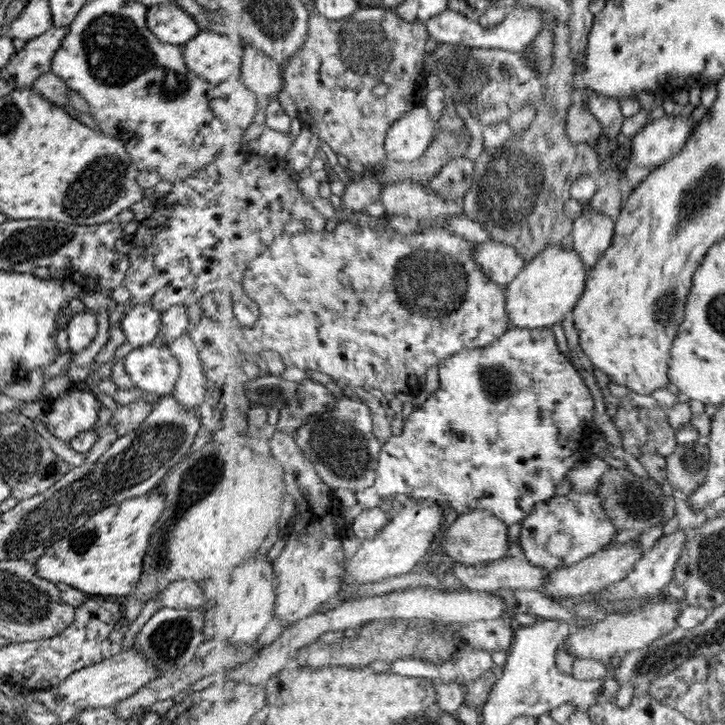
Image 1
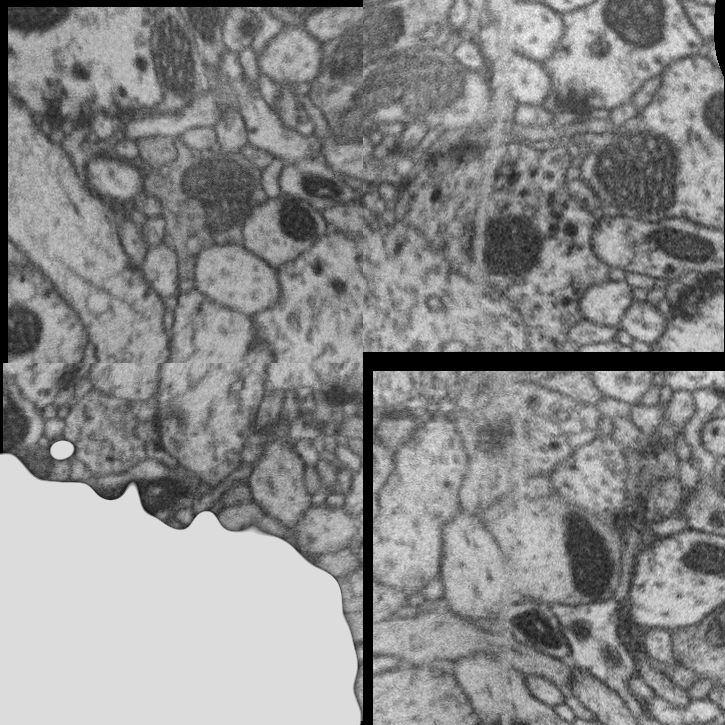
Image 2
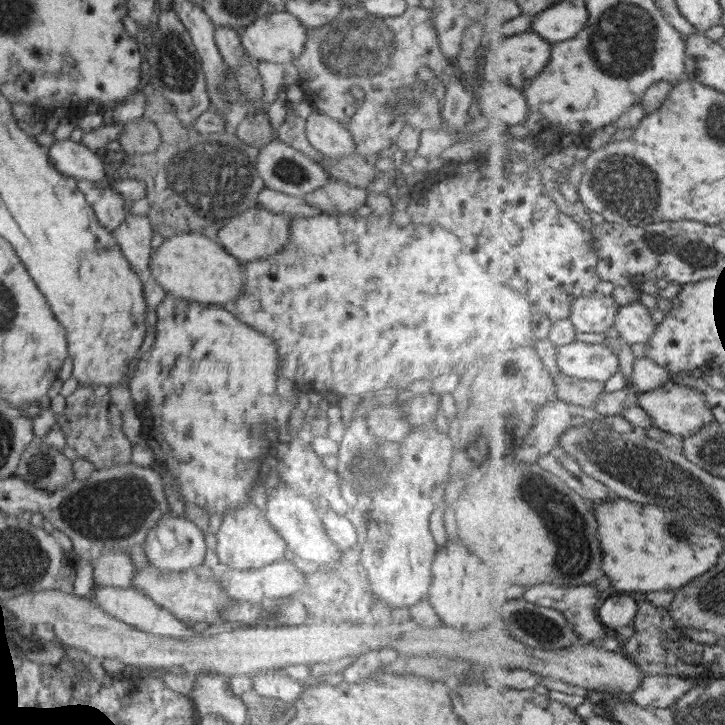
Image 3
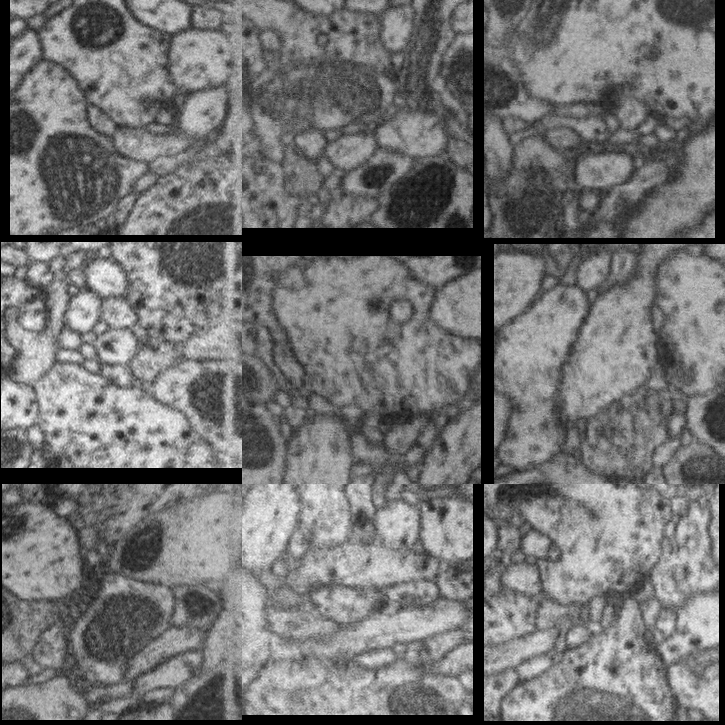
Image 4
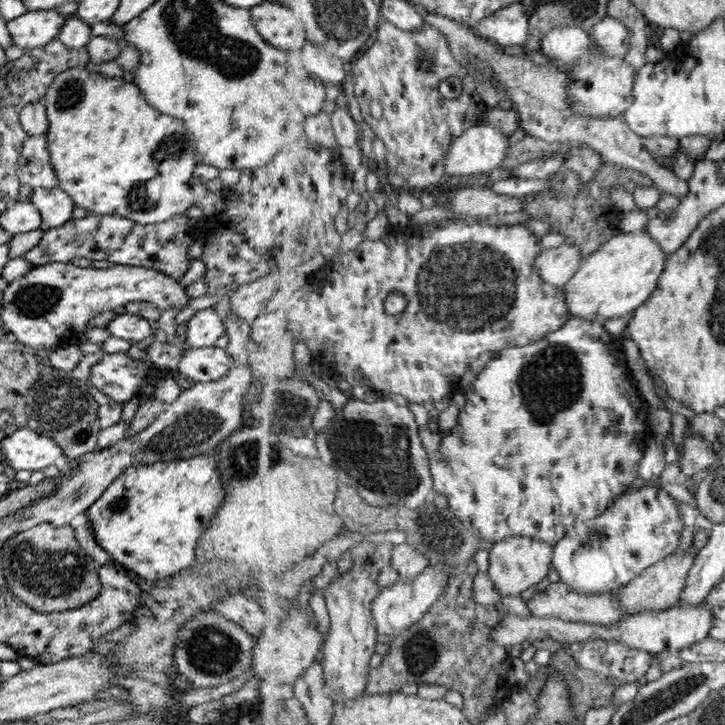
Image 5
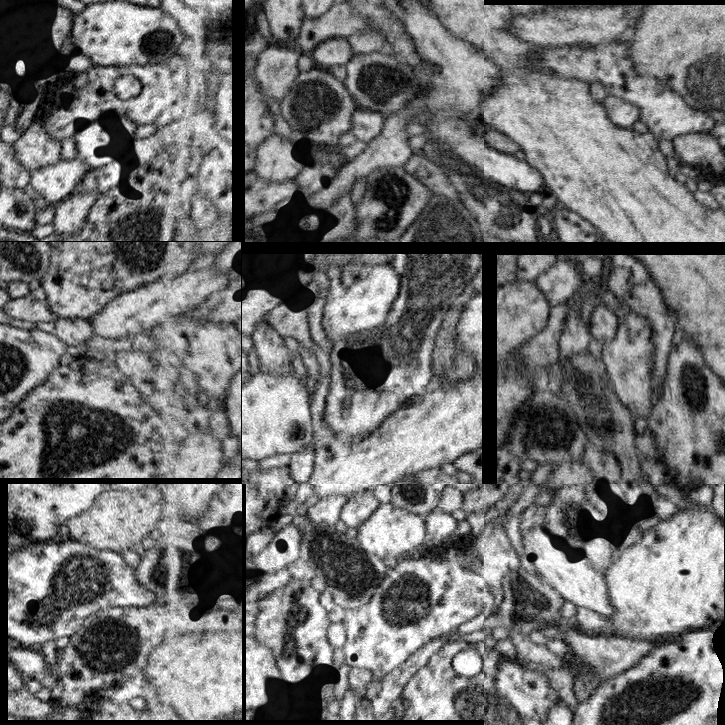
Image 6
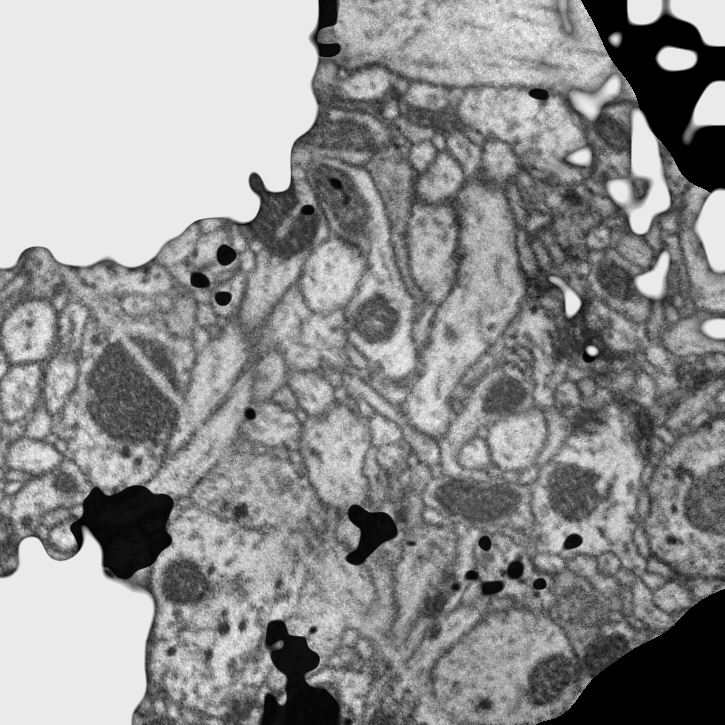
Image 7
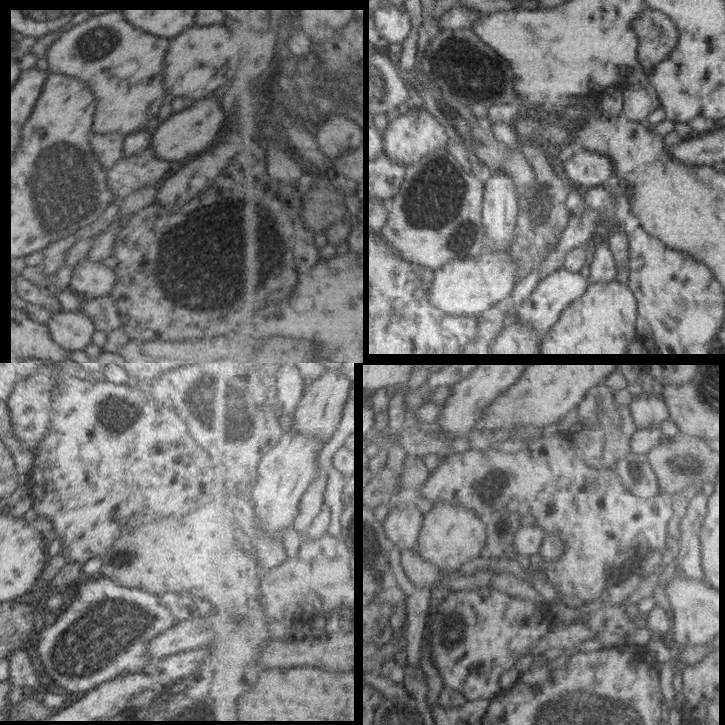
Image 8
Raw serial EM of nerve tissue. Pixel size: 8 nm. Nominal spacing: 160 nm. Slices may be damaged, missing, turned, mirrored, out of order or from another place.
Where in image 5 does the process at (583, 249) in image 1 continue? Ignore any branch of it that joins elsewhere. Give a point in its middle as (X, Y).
(708, 190)

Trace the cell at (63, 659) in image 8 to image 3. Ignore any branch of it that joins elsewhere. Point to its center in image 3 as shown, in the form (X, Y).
(578, 604)

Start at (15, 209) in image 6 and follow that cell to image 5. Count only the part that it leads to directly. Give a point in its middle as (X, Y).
(204, 328)

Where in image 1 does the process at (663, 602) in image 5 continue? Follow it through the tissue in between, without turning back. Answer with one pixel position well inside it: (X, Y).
(609, 567)

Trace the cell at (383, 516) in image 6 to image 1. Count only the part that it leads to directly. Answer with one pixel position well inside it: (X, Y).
(480, 537)

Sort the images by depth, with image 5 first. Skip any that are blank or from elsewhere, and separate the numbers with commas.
5, 1, 3, 2, 4, 8, 7, 6

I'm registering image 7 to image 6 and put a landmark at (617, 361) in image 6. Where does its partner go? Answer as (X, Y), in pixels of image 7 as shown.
(539, 163)

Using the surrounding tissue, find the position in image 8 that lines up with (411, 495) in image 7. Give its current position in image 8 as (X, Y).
(333, 515)

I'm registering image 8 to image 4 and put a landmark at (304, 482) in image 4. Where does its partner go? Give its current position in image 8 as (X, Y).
(293, 459)

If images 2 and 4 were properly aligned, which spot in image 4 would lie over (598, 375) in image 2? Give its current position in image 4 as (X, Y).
(148, 342)

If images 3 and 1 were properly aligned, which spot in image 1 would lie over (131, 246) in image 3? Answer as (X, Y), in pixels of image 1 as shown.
(586, 264)

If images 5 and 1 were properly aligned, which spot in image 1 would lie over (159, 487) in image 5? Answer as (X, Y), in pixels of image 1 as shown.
(128, 512)

